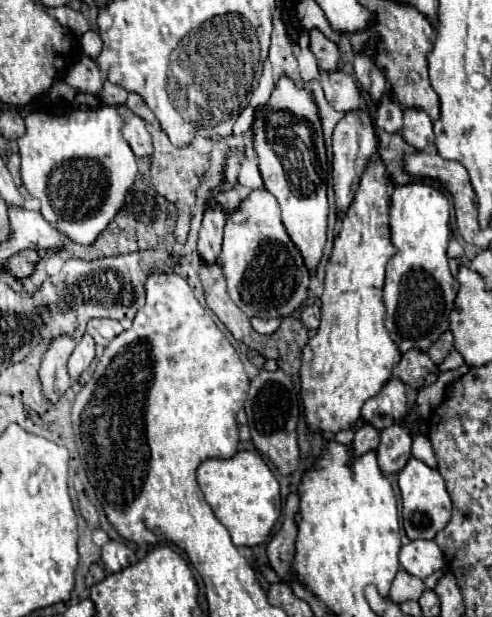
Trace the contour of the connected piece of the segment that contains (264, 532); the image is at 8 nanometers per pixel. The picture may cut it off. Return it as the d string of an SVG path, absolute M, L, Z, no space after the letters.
M239 451L231 459L207 459L197 469L197 483L215 517L231 533L233 545L255 547L269 539L273 525L281 517L279 483L259 453Z

